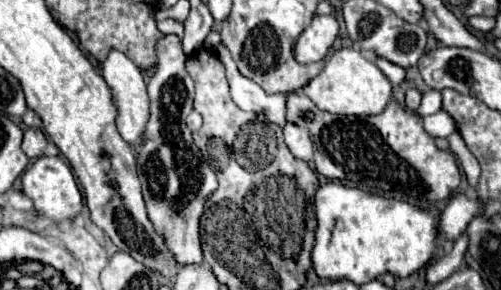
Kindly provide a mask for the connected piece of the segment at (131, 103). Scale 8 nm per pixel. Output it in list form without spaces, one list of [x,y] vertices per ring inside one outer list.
[[[111,50],[109,56],[105,58],[105,62],[101,64],[101,74],[105,78],[105,82],[109,84],[111,92],[113,92],[113,102],[119,110],[117,116],[117,128],[119,134],[133,146],[137,146],[143,140],[143,132],[145,132],[145,124],[149,118],[149,98],[147,98],[147,86],[145,86],[145,78],[143,72],[119,50]]]

